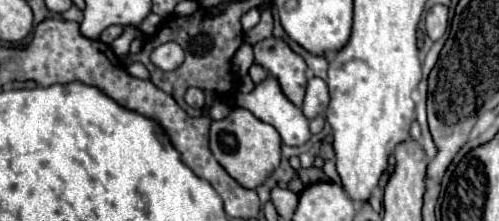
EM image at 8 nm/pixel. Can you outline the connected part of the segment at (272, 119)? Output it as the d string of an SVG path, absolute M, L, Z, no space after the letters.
M272 75L260 81L252 93L240 93L236 105L252 111L260 121L274 125L286 145L304 145L310 139L308 119L282 93L280 83Z

